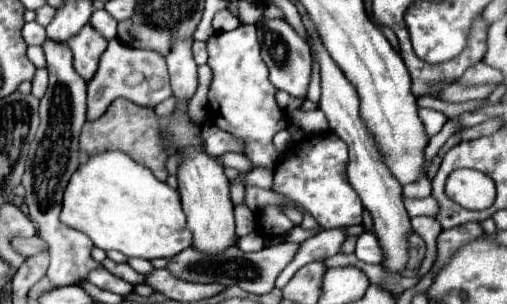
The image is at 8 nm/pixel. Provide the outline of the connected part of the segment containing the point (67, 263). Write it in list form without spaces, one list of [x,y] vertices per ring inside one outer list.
[[[46,41],[42,47],[48,61],[46,69],[50,75],[50,85],[46,95],[40,99],[40,127],[28,151],[22,185],[26,187],[28,217],[36,223],[38,235],[50,247],[48,277],[54,287],[62,287],[62,285],[72,285],[72,283],[76,285],[80,281],[86,281],[88,273],[100,267],[100,263],[96,263],[90,257],[90,249],[92,249],[90,237],[62,225],[58,219],[62,209],[62,193],[68,185],[70,175],[78,169],[78,155],[80,155],[78,137],[82,125],[86,123],[86,81],[72,67],[72,51],[68,45]]]

